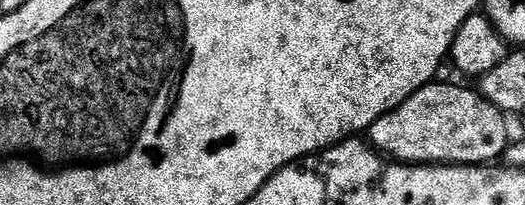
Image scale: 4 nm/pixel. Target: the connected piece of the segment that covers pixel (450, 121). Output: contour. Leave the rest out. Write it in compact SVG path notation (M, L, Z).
M432 81L423 87L417 93L413 93L403 102L400 107L395 107L388 111L386 115L380 117L374 125L369 128L369 143L374 150L382 153L384 156L390 157L392 160L400 163L410 163L412 165L487 165L492 161L498 160L503 152L509 146L509 138L507 139L507 119L508 116L502 111L498 111L485 96L479 94L478 90L467 87L458 87L455 83L439 83L440 81Z

